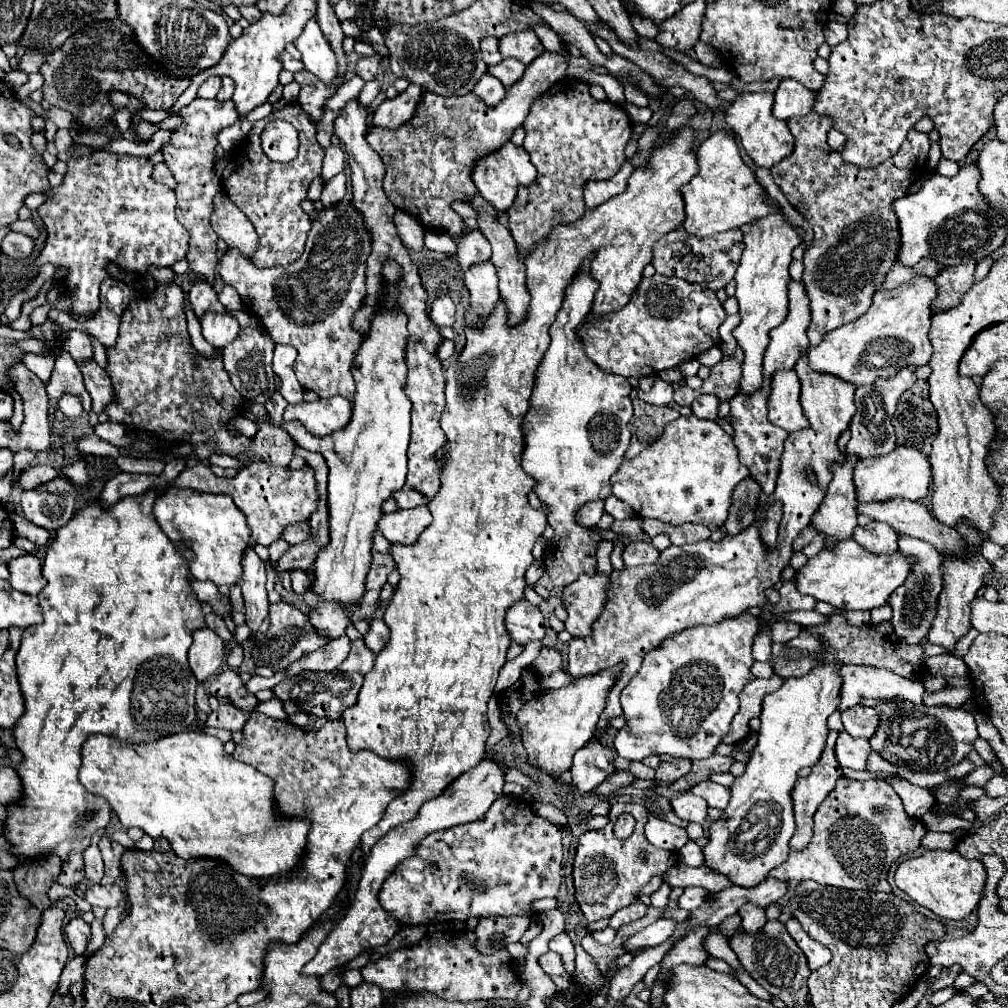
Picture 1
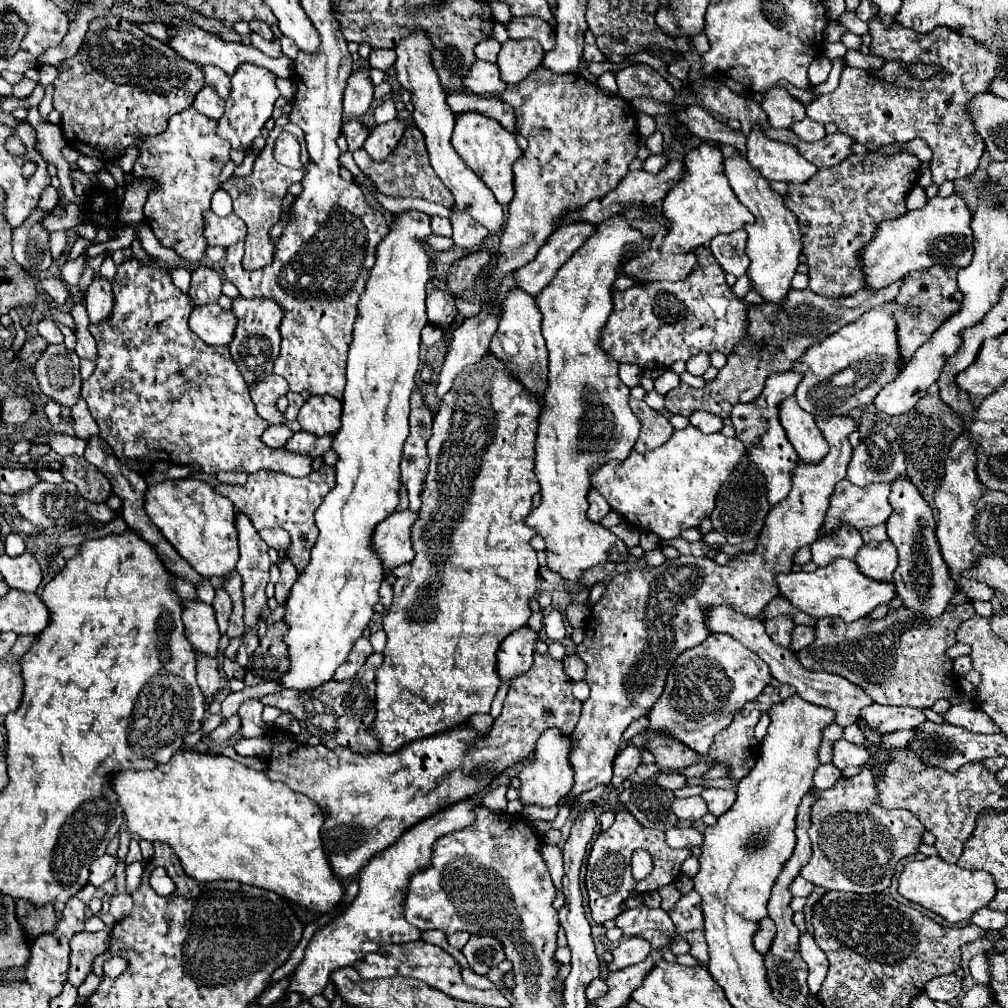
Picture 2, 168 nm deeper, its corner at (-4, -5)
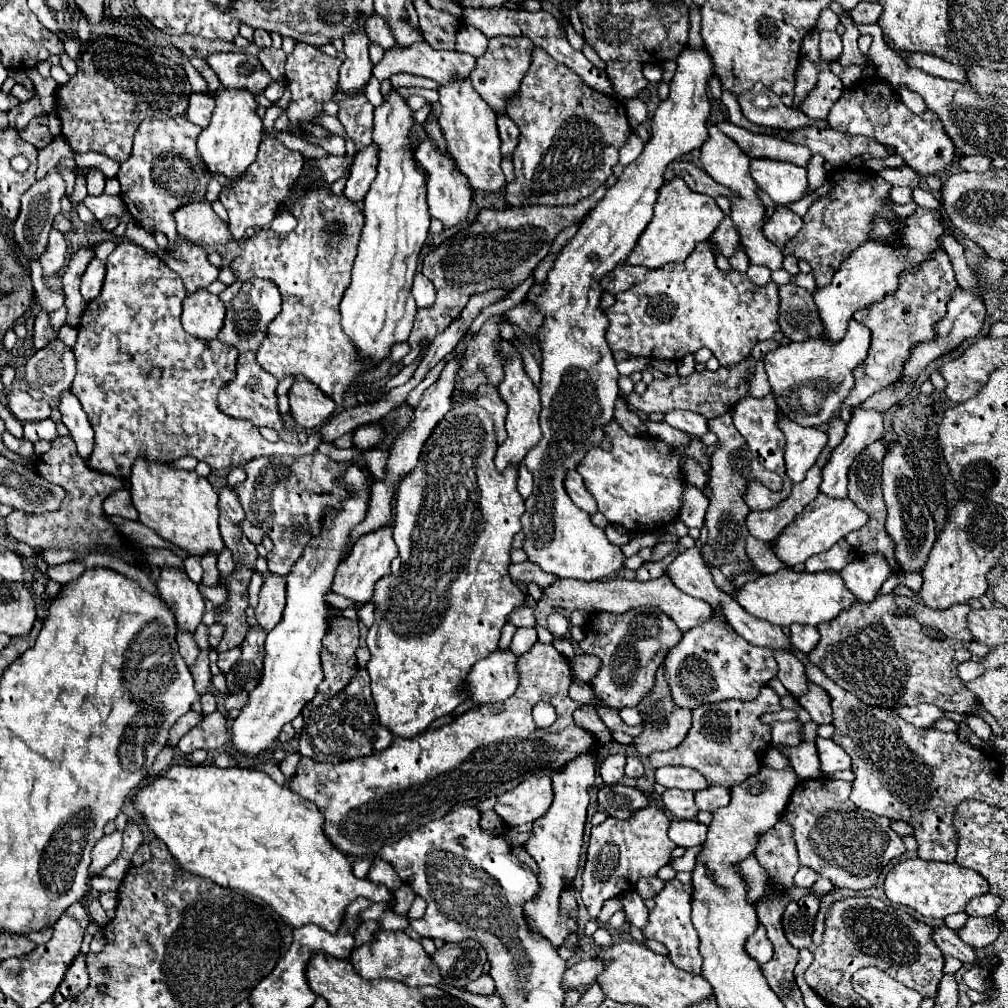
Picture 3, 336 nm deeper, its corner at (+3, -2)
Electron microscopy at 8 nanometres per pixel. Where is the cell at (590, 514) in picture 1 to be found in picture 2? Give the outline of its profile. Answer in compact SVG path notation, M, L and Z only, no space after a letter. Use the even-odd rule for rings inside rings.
M590 489L590 493L588 493L588 503L590 503L588 517L590 517L592 521L596 521L596 523L610 511L606 499L604 499L596 489Z

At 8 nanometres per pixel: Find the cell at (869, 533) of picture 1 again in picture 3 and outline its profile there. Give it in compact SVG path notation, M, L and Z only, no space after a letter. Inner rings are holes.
M877 552L869 556L855 556L855 560L841 570L845 586L857 596L859 602L871 602L891 574L889 562L885 556L877 556Z

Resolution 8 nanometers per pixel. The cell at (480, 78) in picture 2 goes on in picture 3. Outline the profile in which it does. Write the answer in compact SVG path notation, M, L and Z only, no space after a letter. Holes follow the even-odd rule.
M419 42L413 44L409 48L397 48L393 46L389 52L385 52L383 60L379 64L375 64L373 68L373 76L377 80L387 80L389 76L397 74L397 72L409 72L415 76L425 76L431 78L439 84L449 84L449 80L453 80L453 76L461 76L461 80L469 78L473 72L473 64L477 64L477 60L469 54L457 52L457 50L433 50L427 42Z

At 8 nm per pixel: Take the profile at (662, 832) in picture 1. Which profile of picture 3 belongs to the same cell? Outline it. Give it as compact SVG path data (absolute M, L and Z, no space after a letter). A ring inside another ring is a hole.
M673 820L669 826L669 838L683 848L701 846L707 838L707 826L697 820Z

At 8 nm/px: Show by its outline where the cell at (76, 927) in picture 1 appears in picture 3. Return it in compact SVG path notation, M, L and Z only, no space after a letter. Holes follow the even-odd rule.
M79 952L77 954L77 960L73 960L73 964L69 966L67 974L65 974L65 980L59 984L55 996L53 996L53 1002L59 1004L63 1002L65 998L69 996L77 996L81 990L87 988L89 984L89 974L87 974L87 964L85 964L85 954Z

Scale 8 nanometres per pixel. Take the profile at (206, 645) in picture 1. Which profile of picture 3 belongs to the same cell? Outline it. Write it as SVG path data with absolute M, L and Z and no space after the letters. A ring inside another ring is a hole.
M163 568L159 580L159 594L171 608L177 620L177 628L185 632L195 632L205 614L203 596L197 584L177 568Z

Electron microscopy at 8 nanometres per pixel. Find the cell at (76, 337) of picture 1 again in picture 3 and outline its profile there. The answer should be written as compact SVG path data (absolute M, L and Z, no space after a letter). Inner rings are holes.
M65 306L49 314L49 322L51 322L51 328L53 328L55 332L59 332L59 330L61 330L61 326L65 324L65 316L67 316L67 310L65 310Z

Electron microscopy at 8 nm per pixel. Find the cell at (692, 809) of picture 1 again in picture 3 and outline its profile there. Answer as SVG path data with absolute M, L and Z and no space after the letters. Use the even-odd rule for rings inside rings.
M671 788L661 794L661 802L665 804L667 810L671 810L671 814L675 818L697 820L699 808L695 806L694 792L683 792L683 790Z

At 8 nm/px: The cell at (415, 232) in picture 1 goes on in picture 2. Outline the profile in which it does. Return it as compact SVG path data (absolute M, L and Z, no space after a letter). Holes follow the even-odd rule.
M430 235L430 237L426 239L426 243L428 243L432 249L436 249L436 251L446 251L446 249L450 249L450 247L454 245L450 237L438 237L438 235Z

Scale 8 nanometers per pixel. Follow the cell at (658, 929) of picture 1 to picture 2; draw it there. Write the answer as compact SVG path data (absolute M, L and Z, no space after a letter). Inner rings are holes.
M630 937L626 941L622 941L614 951L612 951L612 961L606 963L606 969L612 971L620 971L624 967L636 965L640 961L644 961L650 953L650 943L646 939L640 937Z

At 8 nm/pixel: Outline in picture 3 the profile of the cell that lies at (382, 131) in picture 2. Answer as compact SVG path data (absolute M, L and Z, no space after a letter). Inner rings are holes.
M369 144L369 148L363 148L361 152L355 154L353 166L351 166L351 176L347 180L345 186L345 196L359 202L365 198L369 184L375 178L375 170L377 170L377 146Z

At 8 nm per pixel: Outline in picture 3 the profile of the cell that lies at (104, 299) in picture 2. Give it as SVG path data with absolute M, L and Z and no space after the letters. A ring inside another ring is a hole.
M93 258L81 278L81 294L87 302L95 300L95 296L101 294L103 280L105 280L105 264L99 258Z

